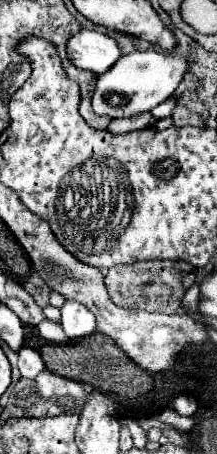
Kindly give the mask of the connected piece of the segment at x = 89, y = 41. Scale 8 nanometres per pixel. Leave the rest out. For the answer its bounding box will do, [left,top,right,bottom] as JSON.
[67,30,121,74]

